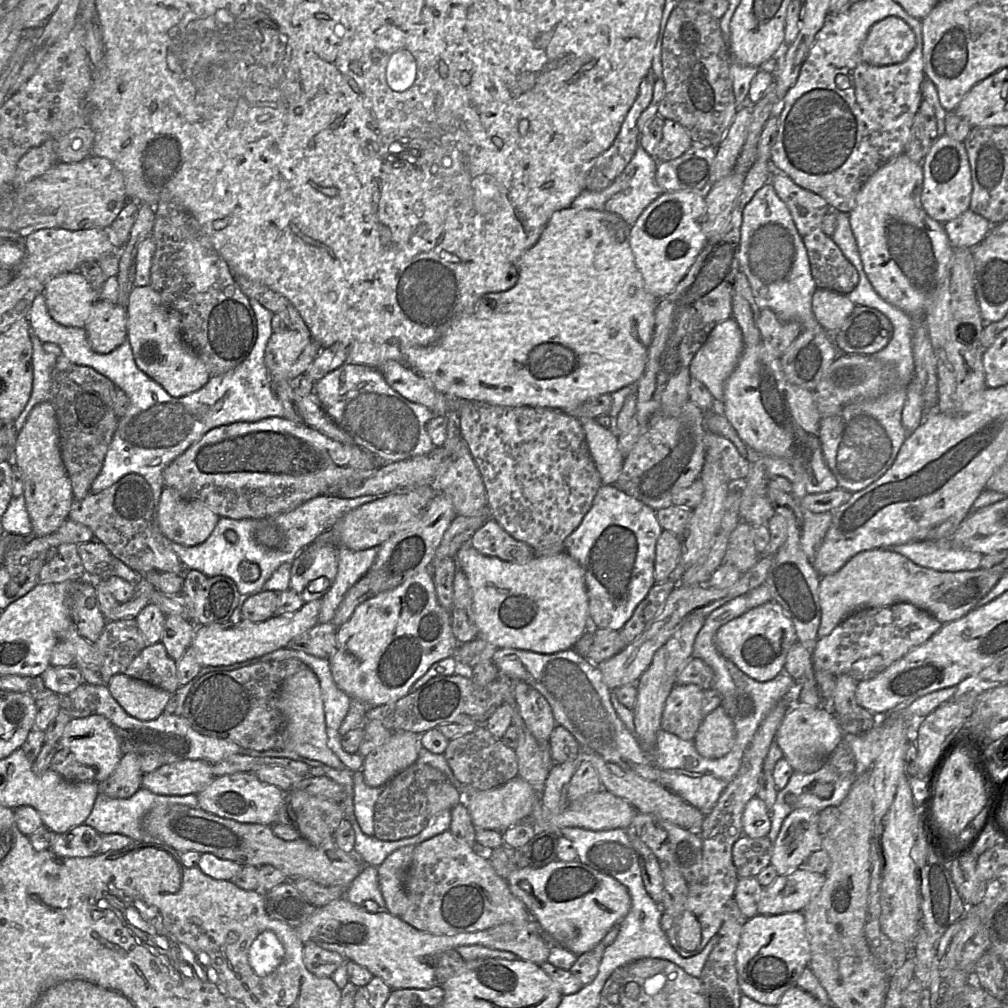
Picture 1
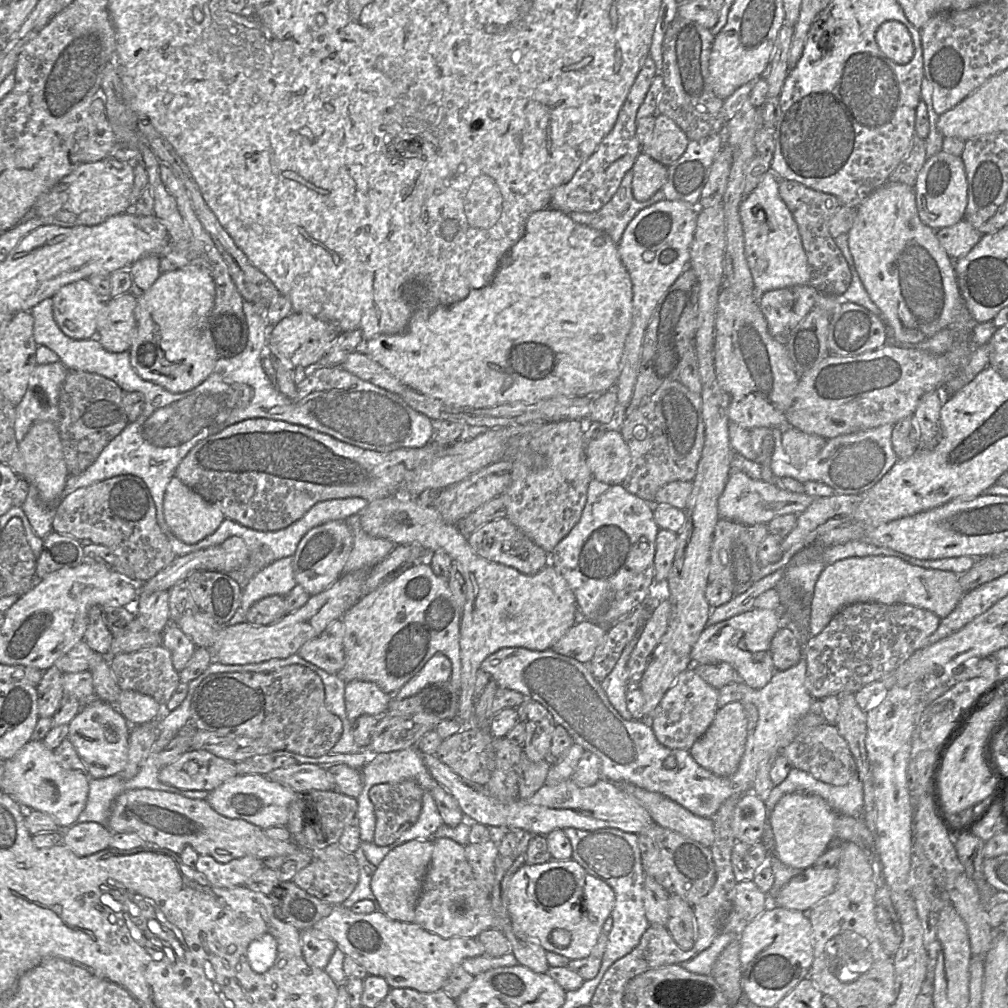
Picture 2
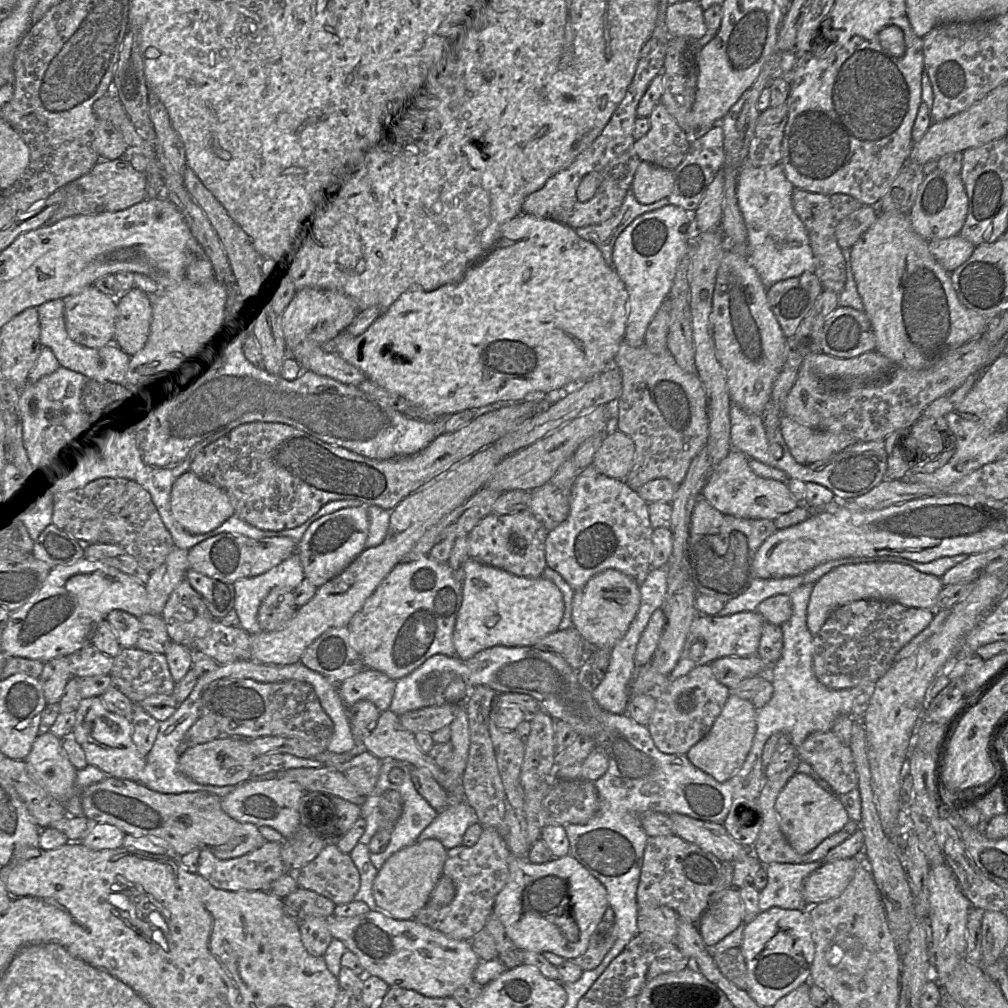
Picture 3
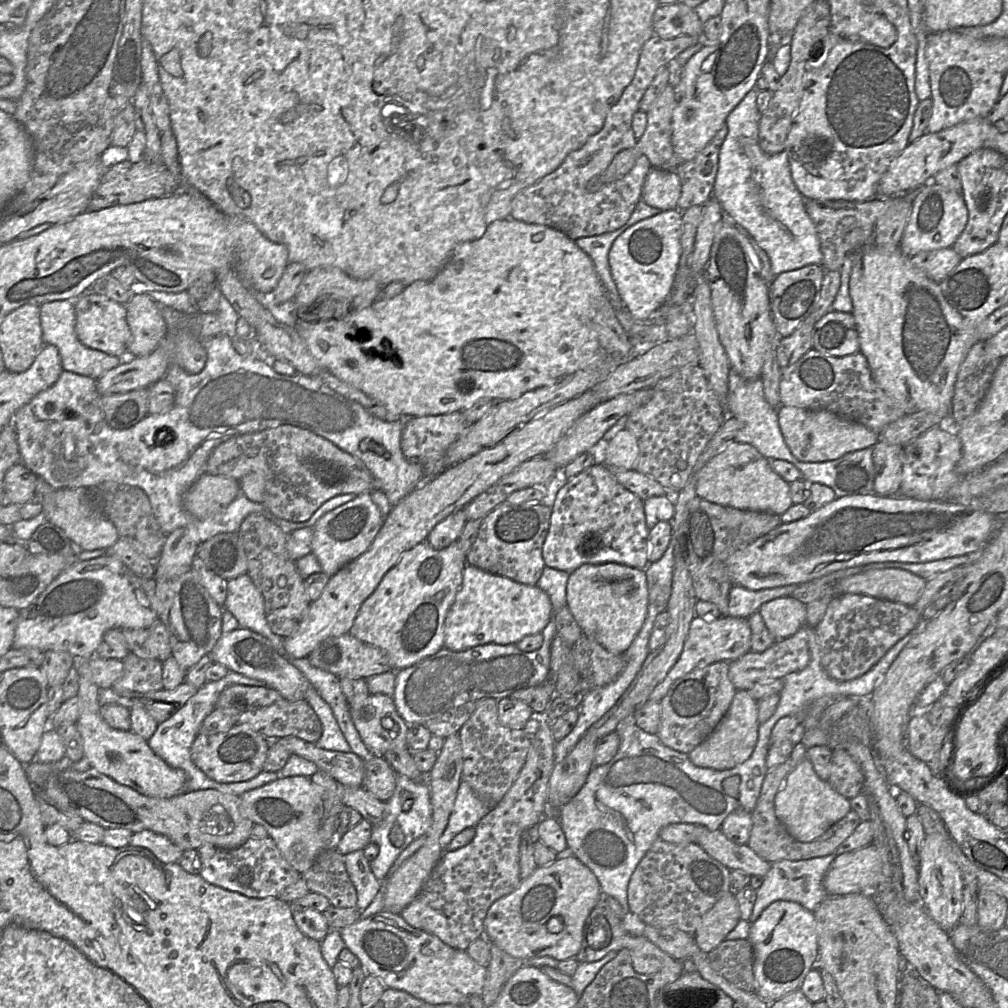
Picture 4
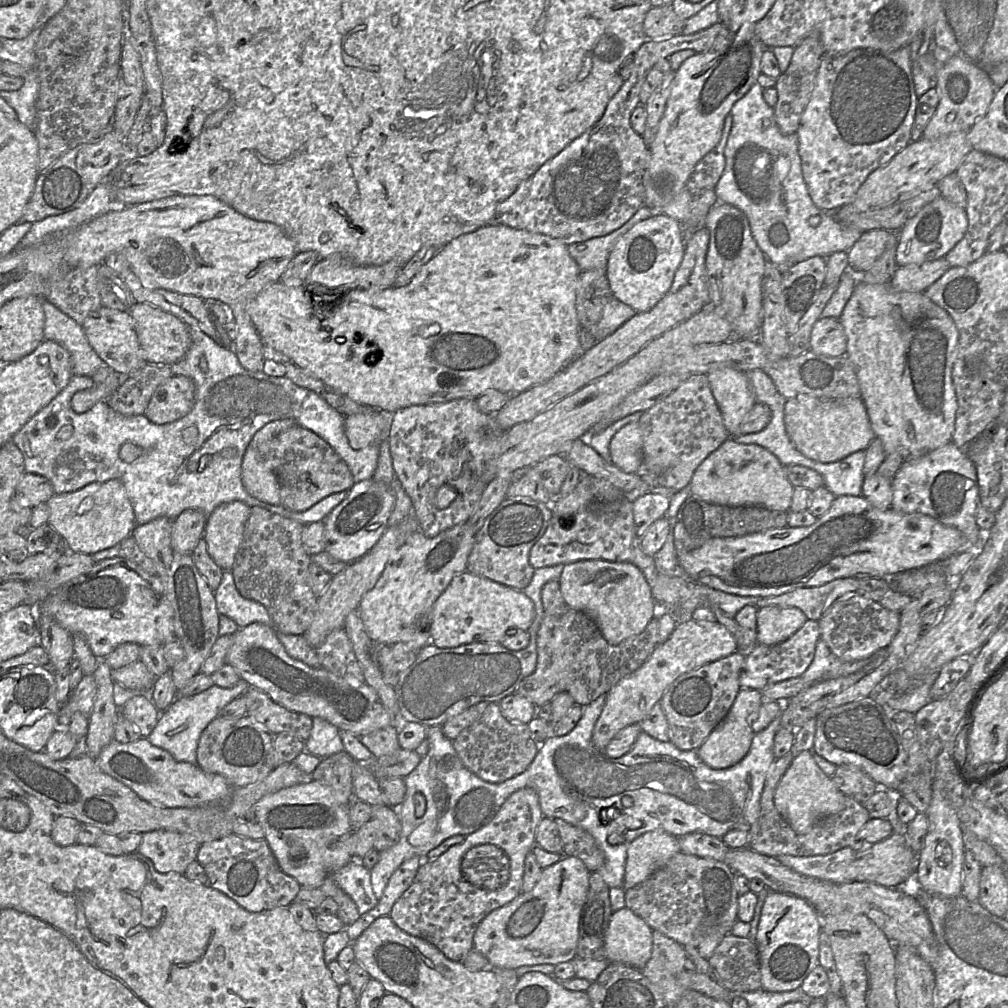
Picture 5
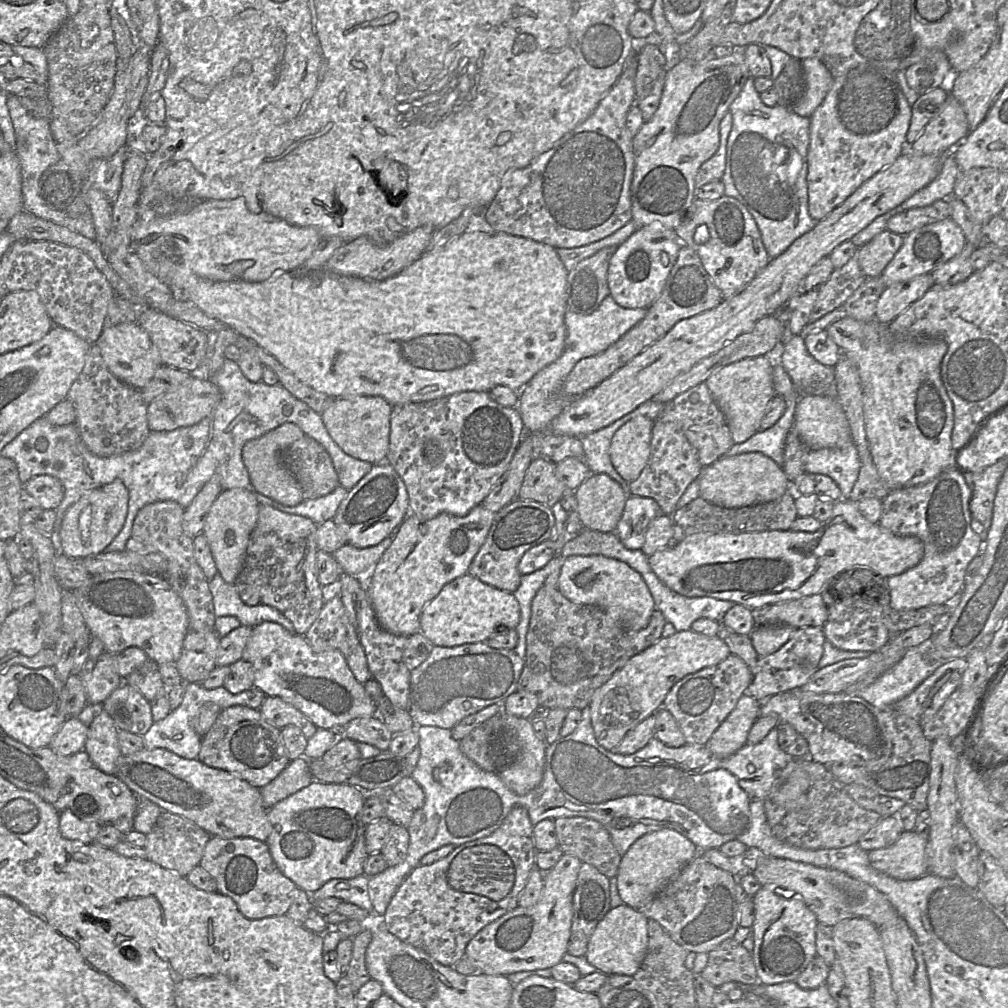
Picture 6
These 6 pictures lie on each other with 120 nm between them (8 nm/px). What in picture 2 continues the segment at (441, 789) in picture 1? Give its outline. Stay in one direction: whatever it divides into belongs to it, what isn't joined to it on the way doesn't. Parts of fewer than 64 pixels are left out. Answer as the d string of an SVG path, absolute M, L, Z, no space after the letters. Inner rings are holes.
M414 780L373 786L369 791L376 818L373 843L391 845L413 826L421 813L423 793Z

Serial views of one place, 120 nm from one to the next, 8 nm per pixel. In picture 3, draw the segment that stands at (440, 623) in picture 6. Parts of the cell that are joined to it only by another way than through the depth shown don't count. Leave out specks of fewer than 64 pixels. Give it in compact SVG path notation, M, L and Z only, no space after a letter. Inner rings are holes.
M471 558L465 564L462 603L452 640L463 660L494 647L534 646L541 638L558 631L564 615L563 595L544 577L525 578L481 564Z

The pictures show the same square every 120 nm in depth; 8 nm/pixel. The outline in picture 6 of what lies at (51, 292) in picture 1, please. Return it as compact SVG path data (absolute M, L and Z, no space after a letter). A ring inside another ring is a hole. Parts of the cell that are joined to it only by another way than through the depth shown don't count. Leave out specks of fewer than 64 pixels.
M137 322L103 328L94 344L100 348L109 371L120 381L137 390L145 387L161 366L160 358L150 336Z

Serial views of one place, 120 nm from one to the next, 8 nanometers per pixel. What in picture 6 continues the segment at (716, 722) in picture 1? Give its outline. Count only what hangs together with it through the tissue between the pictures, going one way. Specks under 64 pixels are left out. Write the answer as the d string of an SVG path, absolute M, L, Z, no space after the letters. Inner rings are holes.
M744 693L704 746L718 758L734 754L747 743L749 731L760 716L761 704Z

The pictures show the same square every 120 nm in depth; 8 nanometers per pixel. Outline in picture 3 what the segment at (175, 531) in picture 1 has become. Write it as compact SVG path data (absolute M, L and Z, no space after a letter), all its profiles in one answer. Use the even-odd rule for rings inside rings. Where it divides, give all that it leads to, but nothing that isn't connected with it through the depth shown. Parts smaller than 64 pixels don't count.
M187 471L180 475L171 489L171 511L175 520L192 534L204 534L222 525L235 510L227 493Z

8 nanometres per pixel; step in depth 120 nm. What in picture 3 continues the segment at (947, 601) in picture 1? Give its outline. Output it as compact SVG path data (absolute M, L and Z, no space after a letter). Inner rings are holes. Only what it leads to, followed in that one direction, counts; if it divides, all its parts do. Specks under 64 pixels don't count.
M875 562L842 565L814 584L807 607L807 627L811 634L816 635L835 609L858 600L897 602L907 607L935 610L937 597L943 588L941 578L903 564Z

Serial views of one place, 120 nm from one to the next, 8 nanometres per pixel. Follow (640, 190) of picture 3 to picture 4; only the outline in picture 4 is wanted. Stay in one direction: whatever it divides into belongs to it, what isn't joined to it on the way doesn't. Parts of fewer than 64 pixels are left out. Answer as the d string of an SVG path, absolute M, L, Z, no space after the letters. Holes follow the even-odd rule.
M653 167L644 182L642 200L661 211L677 209L681 194L681 181L676 170Z

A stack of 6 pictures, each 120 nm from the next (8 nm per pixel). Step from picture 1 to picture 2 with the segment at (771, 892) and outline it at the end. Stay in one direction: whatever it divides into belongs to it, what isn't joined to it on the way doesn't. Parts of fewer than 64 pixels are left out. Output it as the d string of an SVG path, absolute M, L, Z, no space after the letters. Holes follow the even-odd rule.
M812 865L791 878L775 895L774 904L797 910L809 911L821 899L831 894L838 882L838 869Z

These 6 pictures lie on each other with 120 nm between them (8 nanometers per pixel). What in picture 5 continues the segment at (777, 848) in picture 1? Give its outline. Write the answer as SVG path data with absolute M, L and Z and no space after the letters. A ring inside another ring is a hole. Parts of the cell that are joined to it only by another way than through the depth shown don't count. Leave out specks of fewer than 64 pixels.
M803 750L794 755L793 760L781 777L774 793L774 805L790 827L799 834L806 833L822 817L838 813L845 807L845 795L837 788L831 777L827 776L815 763L812 753Z

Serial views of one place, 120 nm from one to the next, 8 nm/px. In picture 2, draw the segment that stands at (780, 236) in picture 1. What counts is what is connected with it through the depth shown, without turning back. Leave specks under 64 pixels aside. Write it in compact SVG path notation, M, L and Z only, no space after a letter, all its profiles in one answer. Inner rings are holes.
M773 171L767 173L740 204L745 256L758 294L810 281L808 259L798 226L780 197L779 179Z

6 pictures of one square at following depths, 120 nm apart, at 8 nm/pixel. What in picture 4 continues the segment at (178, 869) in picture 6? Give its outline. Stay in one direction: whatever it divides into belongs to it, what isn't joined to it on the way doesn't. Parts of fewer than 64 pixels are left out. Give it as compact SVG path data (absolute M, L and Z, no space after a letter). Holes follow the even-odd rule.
M149 830L135 833L129 845L149 850L158 860L165 864L179 862L183 855L183 850L169 838Z

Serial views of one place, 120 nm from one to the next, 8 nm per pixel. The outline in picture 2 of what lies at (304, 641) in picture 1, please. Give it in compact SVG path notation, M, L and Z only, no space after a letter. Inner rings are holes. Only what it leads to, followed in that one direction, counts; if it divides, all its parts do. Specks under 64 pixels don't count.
M334 620L320 635L304 643L297 654L329 674L338 674L345 665L343 637L343 622Z

